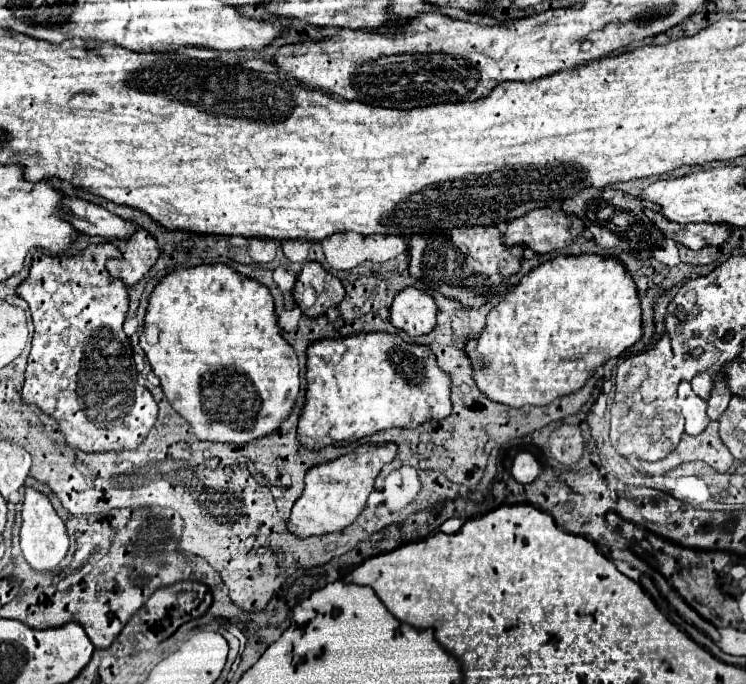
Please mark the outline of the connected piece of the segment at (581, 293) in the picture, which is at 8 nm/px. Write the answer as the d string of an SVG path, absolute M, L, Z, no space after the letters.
M595 254L557 256L523 276L517 288L489 312L487 326L477 338L475 348L483 360L473 376L477 388L493 402L513 408L525 404L547 406L555 398L583 388L601 364L609 358L617 358L623 350L639 342L641 336L643 328L637 288L621 262Z

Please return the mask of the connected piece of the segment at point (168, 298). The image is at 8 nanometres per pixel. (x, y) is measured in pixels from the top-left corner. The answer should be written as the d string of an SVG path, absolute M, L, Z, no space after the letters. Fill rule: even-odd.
M201 264L189 270L177 270L169 276L165 276L155 290L149 296L149 306L147 306L147 314L145 314L145 326L139 338L141 348L145 350L149 364L153 368L153 374L161 380L161 388L165 398L169 400L169 404L191 424L193 434L199 440L205 442L227 442L227 444L247 444L253 442L257 438L269 436L273 432L279 430L279 426L287 420L287 416L291 414L293 406L295 406L295 398L299 394L299 364L297 364L297 356L293 352L293 348L283 340L279 324L277 324L277 316L275 316L275 306L273 306L273 298L269 294L269 290L259 284L257 280L251 280L239 272L235 272L233 268L225 266L225 264Z

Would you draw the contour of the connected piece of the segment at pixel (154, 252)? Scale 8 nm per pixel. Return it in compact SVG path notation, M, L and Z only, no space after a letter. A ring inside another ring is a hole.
M139 228L137 234L133 234L133 238L129 238L129 242L125 244L123 256L119 260L111 260L107 264L107 270L111 278L117 278L127 288L131 288L151 270L157 258L159 258L159 246L155 238L147 230Z

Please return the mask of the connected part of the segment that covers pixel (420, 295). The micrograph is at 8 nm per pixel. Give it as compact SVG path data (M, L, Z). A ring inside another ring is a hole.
M405 288L401 290L393 306L389 308L391 324L409 336L423 336L429 334L435 328L435 316L437 306L433 296L417 290L417 288Z

